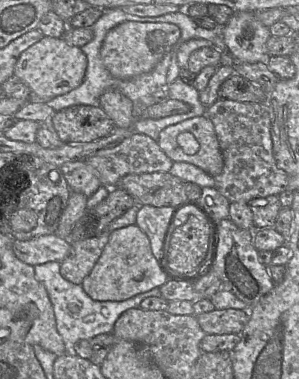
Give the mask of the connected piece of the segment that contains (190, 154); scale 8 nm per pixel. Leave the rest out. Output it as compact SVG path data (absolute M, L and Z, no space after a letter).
M207 115L193 117L164 128L158 145L173 162L187 162L215 177L223 171L224 160L215 127Z

